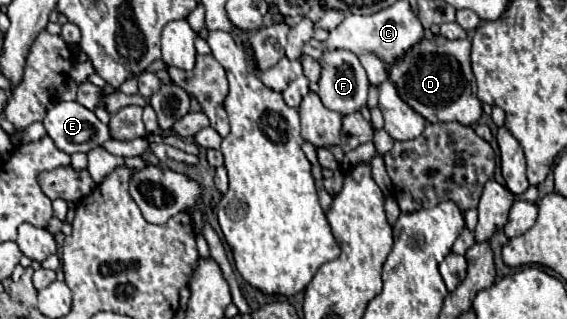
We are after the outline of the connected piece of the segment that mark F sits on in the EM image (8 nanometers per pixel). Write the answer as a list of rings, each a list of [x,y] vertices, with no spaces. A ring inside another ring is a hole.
[[[332,50],[332,52],[324,52],[324,56],[320,58],[322,64],[322,76],[320,76],[320,90],[318,96],[322,100],[322,104],[328,110],[338,112],[340,116],[352,114],[352,112],[360,112],[366,106],[366,98],[368,98],[368,76],[366,70],[362,68],[358,56],[354,56],[348,50]]]

